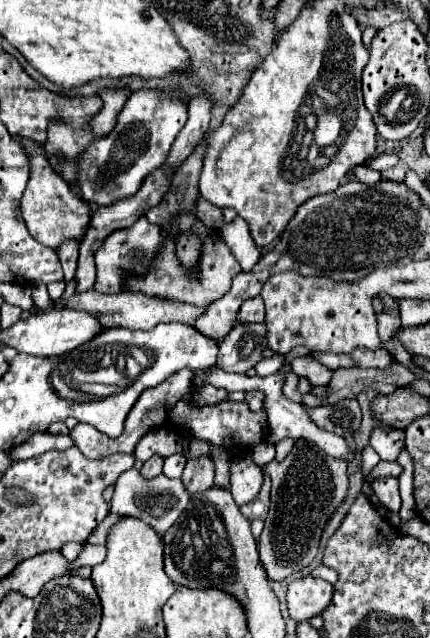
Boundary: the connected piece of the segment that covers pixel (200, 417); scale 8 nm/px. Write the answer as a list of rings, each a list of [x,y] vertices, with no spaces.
[[[184,368],[184,370],[176,372],[176,376],[170,376],[164,384],[158,384],[156,388],[148,388],[148,392],[144,392],[144,396],[140,396],[140,400],[136,402],[136,408],[132,408],[132,412],[128,414],[126,428],[124,428],[122,436],[118,436],[118,438],[108,438],[108,436],[96,432],[96,428],[92,428],[88,424],[78,424],[70,432],[72,440],[76,440],[76,448],[80,448],[84,452],[84,456],[88,456],[88,458],[104,458],[104,456],[118,454],[118,452],[132,454],[132,448],[146,432],[152,432],[162,426],[180,428],[180,430],[188,432],[190,436],[204,440],[210,446],[228,450],[228,452],[232,452],[232,448],[234,448],[234,452],[240,456],[244,456],[250,446],[256,446],[262,440],[266,440],[270,428],[268,428],[268,412],[264,408],[258,412],[248,412],[246,402],[230,402],[230,400],[224,400],[214,406],[196,406],[192,402],[192,390],[194,390],[192,378],[194,378],[192,370]]]

